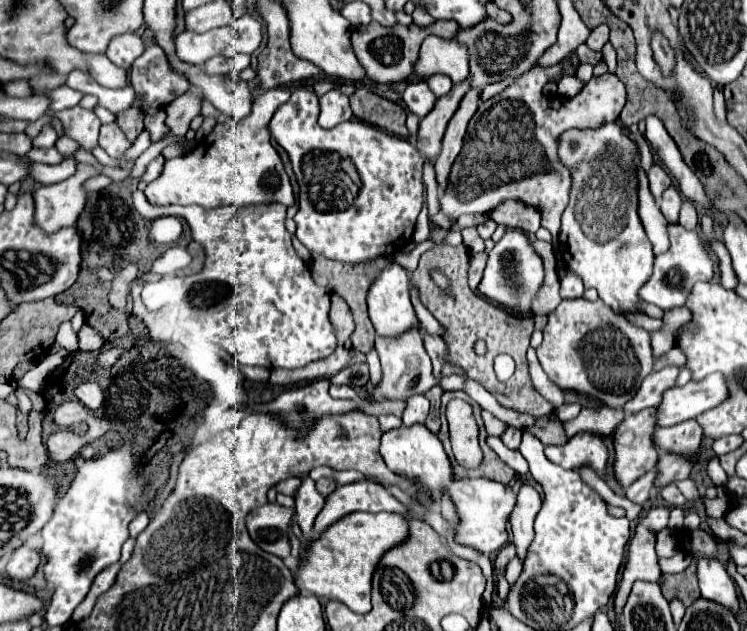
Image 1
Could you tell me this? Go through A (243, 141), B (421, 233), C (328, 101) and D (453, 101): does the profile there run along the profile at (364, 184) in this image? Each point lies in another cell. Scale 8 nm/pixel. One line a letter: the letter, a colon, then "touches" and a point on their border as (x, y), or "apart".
A: touches (274, 114)
B: touches (416, 219)
C: touches (331, 127)
D: touches (417, 149)

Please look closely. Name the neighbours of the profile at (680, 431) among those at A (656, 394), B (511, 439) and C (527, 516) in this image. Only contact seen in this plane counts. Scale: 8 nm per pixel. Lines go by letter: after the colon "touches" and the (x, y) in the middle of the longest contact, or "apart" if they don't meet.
A: apart
B: apart
C: apart

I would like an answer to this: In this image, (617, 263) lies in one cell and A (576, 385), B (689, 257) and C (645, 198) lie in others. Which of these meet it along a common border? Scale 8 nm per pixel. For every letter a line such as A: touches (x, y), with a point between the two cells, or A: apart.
A: touches (610, 308)
B: touches (647, 280)
C: touches (638, 214)

